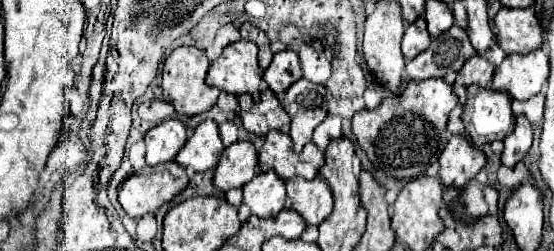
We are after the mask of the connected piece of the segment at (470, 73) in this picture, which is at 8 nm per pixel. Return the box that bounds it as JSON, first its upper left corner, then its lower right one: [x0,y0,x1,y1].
[453,55,495,105]

